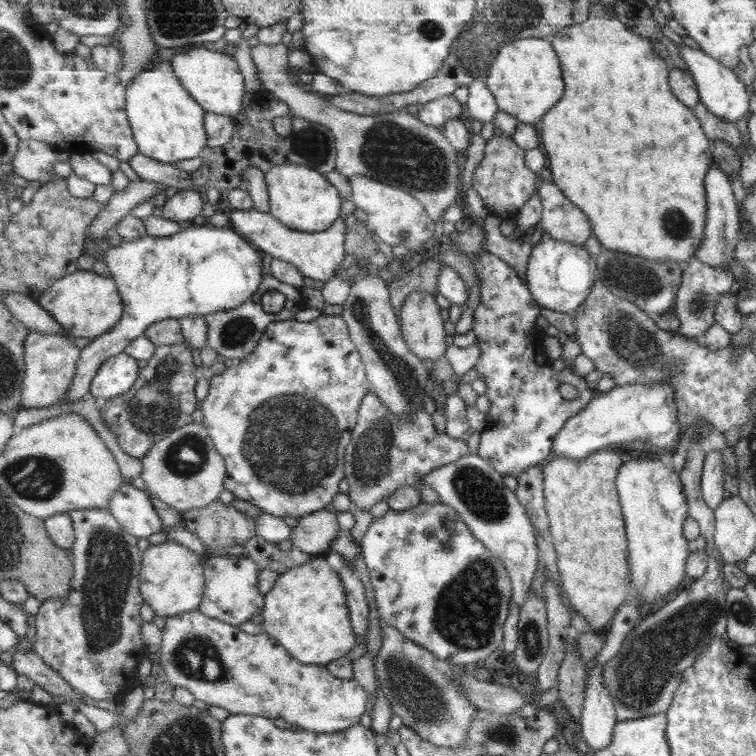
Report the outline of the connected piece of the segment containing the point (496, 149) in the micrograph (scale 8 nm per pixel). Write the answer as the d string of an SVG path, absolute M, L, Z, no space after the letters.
M510 135L493 136L486 143L485 158L477 168L473 186L481 195L488 214L500 216L503 220L517 218L520 210L532 200L539 190L539 174L527 164L527 150Z

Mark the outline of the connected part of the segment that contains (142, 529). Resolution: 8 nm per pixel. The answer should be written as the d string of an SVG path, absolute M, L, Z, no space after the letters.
M132 483L124 484L111 500L108 509L119 518L130 534L139 539L166 532L163 518L159 515L152 497Z

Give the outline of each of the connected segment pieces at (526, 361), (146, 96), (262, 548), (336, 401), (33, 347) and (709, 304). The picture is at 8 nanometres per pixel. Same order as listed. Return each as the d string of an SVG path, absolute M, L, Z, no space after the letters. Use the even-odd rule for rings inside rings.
M490 251L482 253L474 258L474 261L475 272L481 278L481 303L474 312L473 330L480 337L479 346L482 347L482 353L484 353L475 369L479 379L487 384L486 395L491 401L487 415L489 427L482 434L478 454L485 461L490 461L502 475L511 475L519 480L527 470L551 458L556 436L560 434L566 422L587 408L588 402L592 401L592 390L588 388L590 384L582 382L574 374L550 372L550 366L544 356L545 352L542 352L540 348L541 328L537 324L541 306L537 300L534 300L530 288L517 268ZM560 384L576 387L579 392L578 397L574 400L564 400L558 392Z
M161 60L150 70L145 70L128 86L127 111L135 130L140 153L160 162L176 164L203 156L209 146L207 110L192 96L176 74L172 60Z
M260 534L239 545L246 548L244 556L258 562L262 571L272 569L280 574L288 572L296 566L308 564L316 557L295 547L284 550L280 543L266 540Z
M322 313L316 320L310 322L292 319L272 324L260 340L259 349L248 360L236 362L223 374L211 379L211 392L200 407L205 416L203 424L215 439L217 449L227 459L227 490L232 492L236 498L242 498L242 500L260 506L266 513L284 518L285 516L302 518L328 508L334 502L334 498L340 494L342 480L347 478L347 448L351 445L353 434L359 425L360 408L363 406L365 397L371 392L367 363L364 363L357 344L351 338L351 327L347 323L347 319L341 314Z
M31 332L27 340L27 374L24 381L24 408L48 408L64 403L78 375L82 348L72 339L58 333Z
M695 256L688 260L688 267L681 273L681 283L675 298L675 313L680 321L676 333L684 338L699 340L715 323L715 310L719 298L734 289L736 280L730 269L720 270L700 262Z

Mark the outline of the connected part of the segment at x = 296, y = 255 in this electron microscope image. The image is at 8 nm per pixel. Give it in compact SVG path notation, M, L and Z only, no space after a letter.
M256 208L252 210L233 209L229 210L227 215L231 227L238 230L259 250L294 263L307 277L327 283L338 276L338 270L346 260L348 225L344 218L340 217L331 229L309 233L286 226L279 218L276 218L276 215Z

